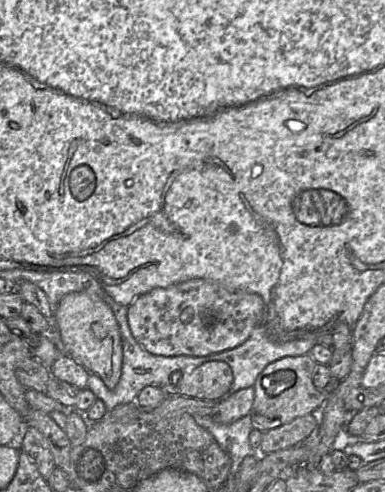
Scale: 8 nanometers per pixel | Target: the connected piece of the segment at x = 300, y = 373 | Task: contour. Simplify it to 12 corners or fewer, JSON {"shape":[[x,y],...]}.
{"shape":[[309,354],[268,364],[252,412],[286,424],[321,408]]}

